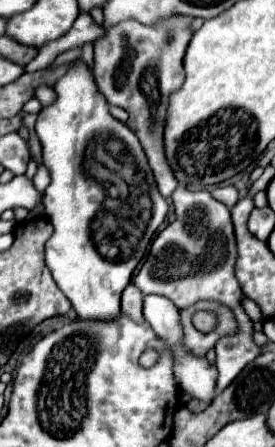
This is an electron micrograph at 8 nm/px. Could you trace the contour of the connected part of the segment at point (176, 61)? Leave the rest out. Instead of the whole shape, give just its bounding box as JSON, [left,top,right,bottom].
[93,16,193,198]

